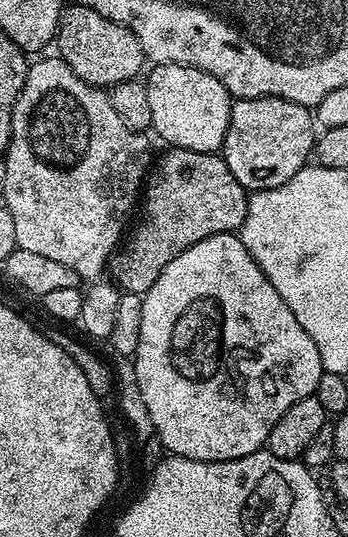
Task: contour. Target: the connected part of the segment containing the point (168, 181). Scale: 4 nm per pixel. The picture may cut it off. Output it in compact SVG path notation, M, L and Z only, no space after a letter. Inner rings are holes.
M174 147L166 151L160 161L158 158L146 182L139 222L137 217L129 236L109 262L110 280L124 293L147 293L149 287L157 283L157 275L161 275L181 251L189 251L189 247L201 243L201 239L235 233L245 223L248 190L233 179L233 171L229 171L219 153Z

